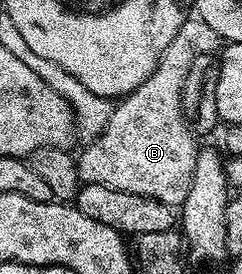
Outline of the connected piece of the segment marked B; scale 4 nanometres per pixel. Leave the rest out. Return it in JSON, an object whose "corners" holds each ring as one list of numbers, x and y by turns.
{"corners":[[189,17,174,41,166,45,154,73,113,106,106,129,85,146,88,148,84,152,79,152,76,168,81,184,110,185,110,189,122,189,122,193,154,197,154,201,162,201,173,209,184,204,190,181,194,181,198,139,182,109,182,89,194,60,219,52,221,47,218,33,206,21]]}

